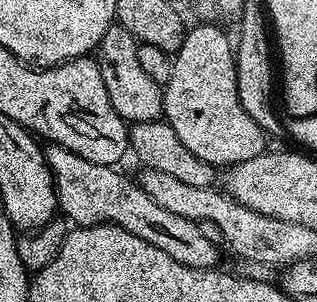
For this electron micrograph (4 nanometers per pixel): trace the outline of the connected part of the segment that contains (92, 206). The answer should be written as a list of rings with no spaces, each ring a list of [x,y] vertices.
[[[49,144],[44,151],[53,175],[53,185],[57,187],[58,209],[66,212],[64,215],[70,221],[73,219],[74,225],[118,224],[123,230],[143,238],[143,242],[151,242],[151,246],[163,250],[163,254],[171,254],[171,258],[175,258],[175,262],[183,262],[183,266],[218,267],[217,259],[222,249],[201,233],[197,221],[179,218],[179,214],[163,210],[155,198],[142,190],[136,179],[128,180],[123,173],[116,172],[116,167],[87,162],[87,158],[79,158],[79,154],[58,144]]]

